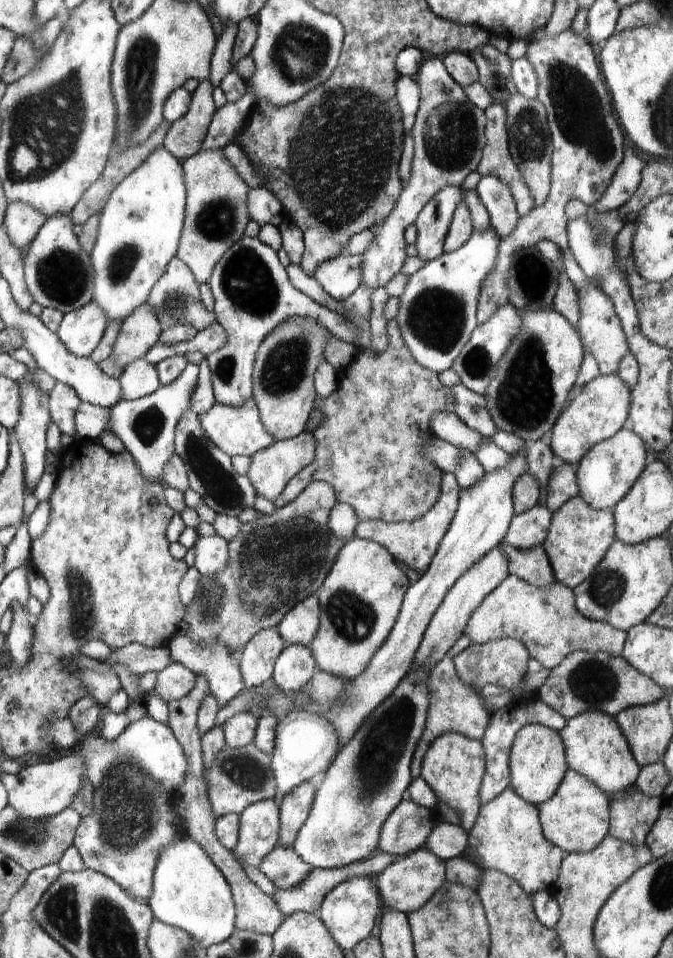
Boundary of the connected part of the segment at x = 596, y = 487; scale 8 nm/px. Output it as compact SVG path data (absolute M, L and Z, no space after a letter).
M620 429L612 438L594 445L577 466L580 496L596 510L612 510L630 492L646 466L648 446L633 431Z

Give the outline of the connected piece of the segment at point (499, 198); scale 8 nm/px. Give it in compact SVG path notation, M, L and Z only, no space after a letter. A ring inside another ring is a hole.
M489 174L481 178L475 191L489 214L489 224L502 238L509 237L521 216L518 214L508 183Z

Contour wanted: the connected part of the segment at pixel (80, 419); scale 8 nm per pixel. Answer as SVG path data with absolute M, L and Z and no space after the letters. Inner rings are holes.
M81 401L74 415L75 438L98 439L108 415L109 409Z

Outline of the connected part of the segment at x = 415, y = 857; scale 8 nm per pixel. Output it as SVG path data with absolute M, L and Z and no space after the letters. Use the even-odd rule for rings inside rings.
M428 848L416 849L405 857L396 859L375 878L382 906L405 913L413 913L434 896L445 883L445 861L443 855Z

